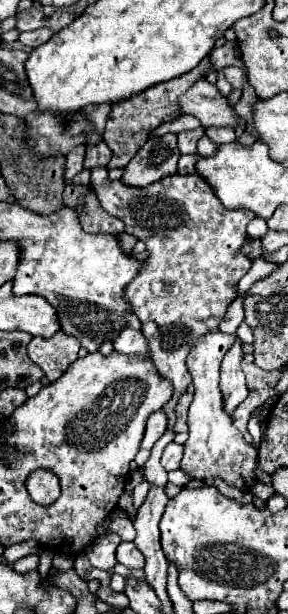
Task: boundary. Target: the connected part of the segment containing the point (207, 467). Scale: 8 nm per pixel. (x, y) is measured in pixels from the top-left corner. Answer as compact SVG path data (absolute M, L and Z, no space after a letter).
M208 333L200 339L188 355L188 371L196 387L194 401L188 409L188 441L184 443L184 457L180 469L192 479L212 479L220 477L230 487L240 491L250 491L256 483L256 457L258 449L242 439L242 433L234 427L232 419L222 409L222 395L218 389L218 369L224 353L232 347L236 335L230 333Z

